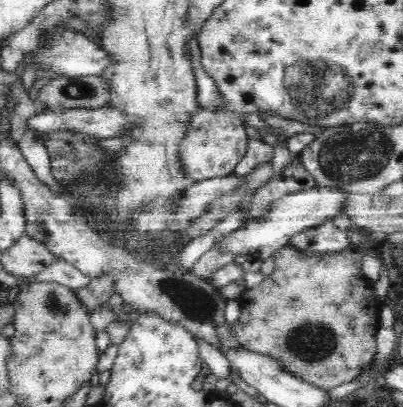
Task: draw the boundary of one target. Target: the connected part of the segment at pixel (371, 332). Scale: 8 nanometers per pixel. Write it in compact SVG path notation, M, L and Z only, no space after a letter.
M287 245L277 250L273 259L275 271L263 283L247 288L240 295L240 317L232 325L241 346L247 352L275 359L287 374L325 390L354 383L371 368L376 358L378 313L383 307L374 296L371 283L361 273L360 253L343 251L323 254L323 257L307 257Z

